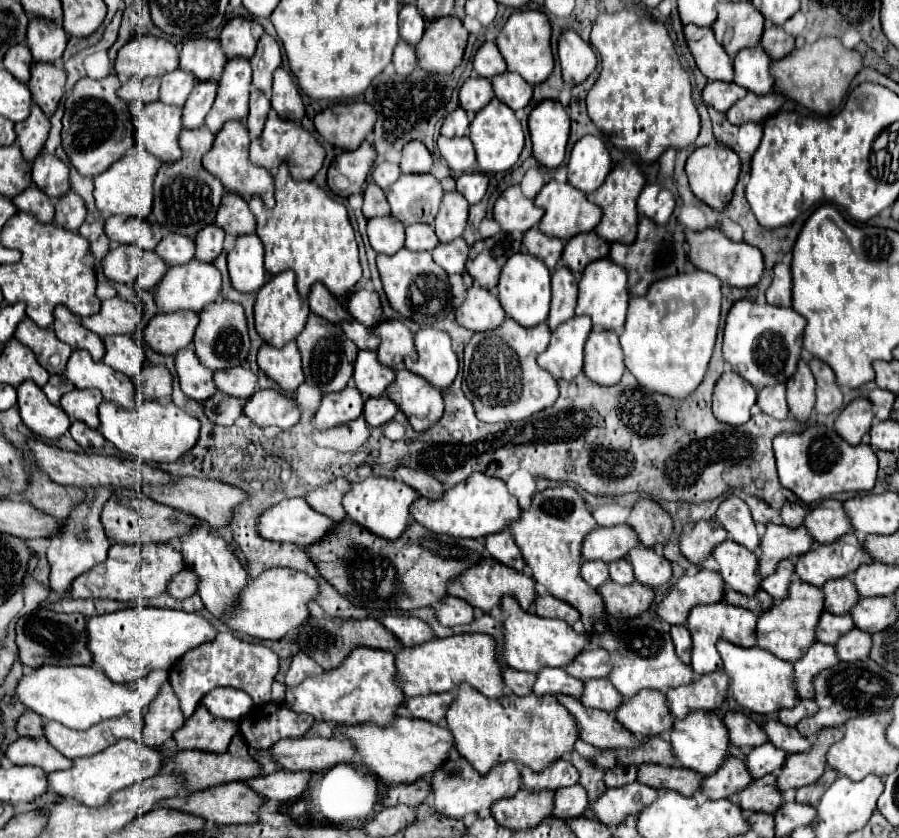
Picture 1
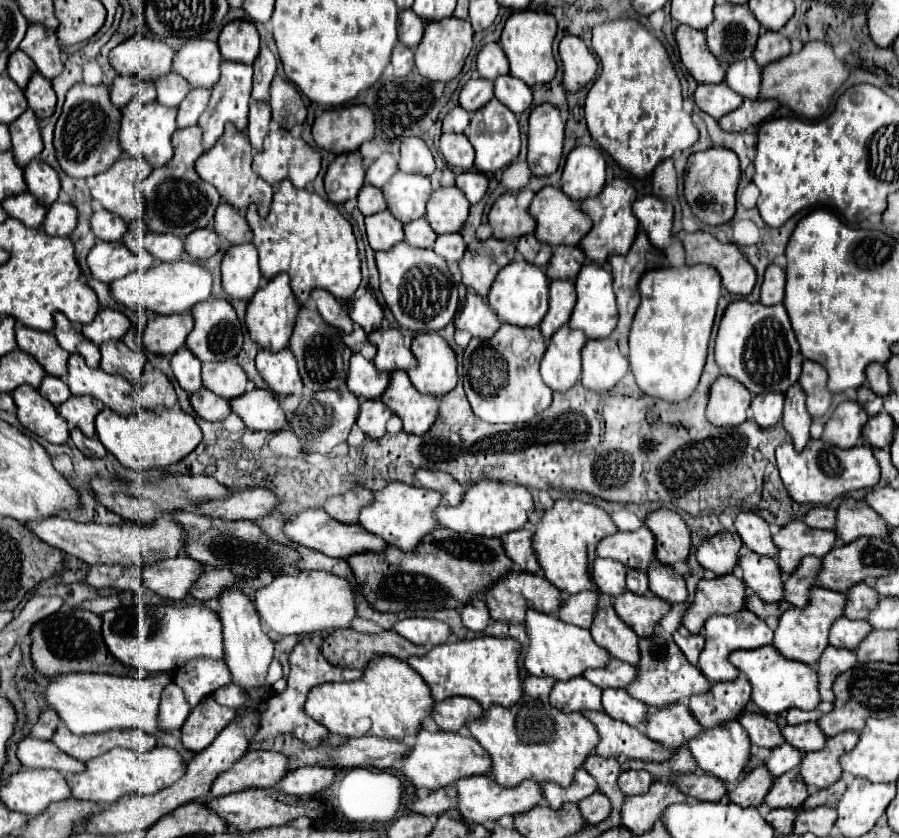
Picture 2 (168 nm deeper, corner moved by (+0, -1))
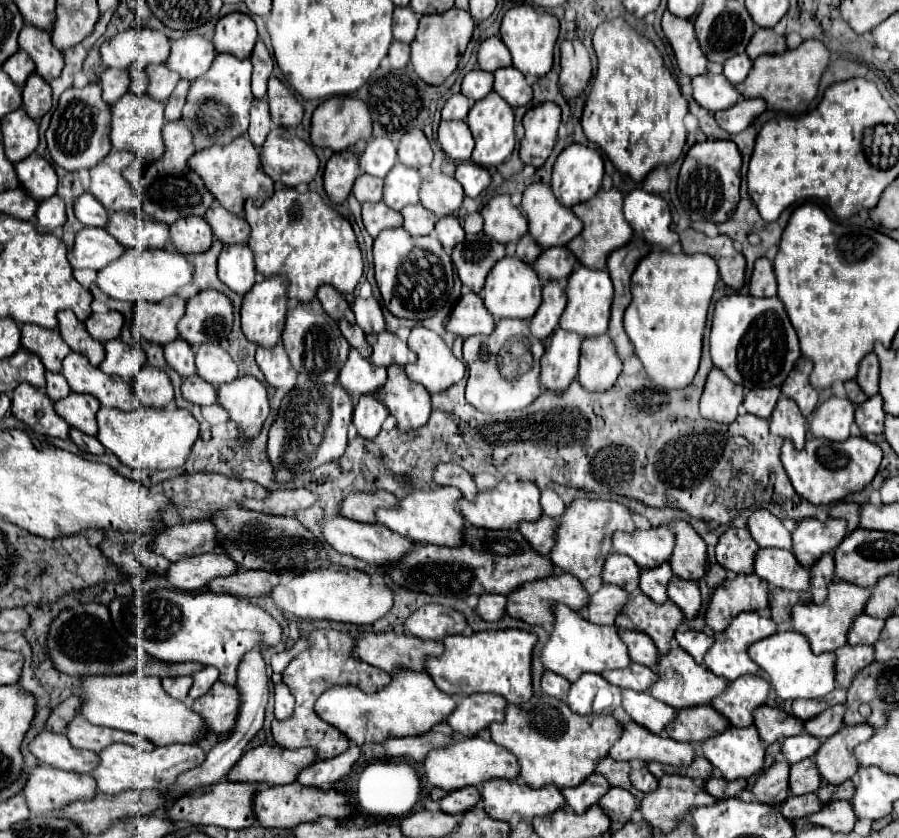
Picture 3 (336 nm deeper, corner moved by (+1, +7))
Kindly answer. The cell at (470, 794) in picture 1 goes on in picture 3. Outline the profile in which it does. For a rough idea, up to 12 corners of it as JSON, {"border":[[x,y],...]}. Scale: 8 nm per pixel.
{"border":[[491,779],[481,795],[487,815],[531,821],[567,807],[553,785],[533,789]]}

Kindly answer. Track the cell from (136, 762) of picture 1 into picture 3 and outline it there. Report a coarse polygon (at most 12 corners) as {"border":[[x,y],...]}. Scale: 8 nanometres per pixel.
{"border":[[199,745],[99,753],[97,789],[167,791],[205,759]]}

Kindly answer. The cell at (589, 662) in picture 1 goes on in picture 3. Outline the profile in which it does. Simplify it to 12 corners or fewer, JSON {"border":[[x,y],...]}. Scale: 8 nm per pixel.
{"border":[[639,663],[605,671],[621,689],[649,691],[657,673]]}

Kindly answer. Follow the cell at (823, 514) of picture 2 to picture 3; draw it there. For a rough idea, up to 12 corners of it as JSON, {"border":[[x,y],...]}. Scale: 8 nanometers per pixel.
{"border":[[835,503],[831,517],[847,521],[847,533],[859,527],[859,503]]}

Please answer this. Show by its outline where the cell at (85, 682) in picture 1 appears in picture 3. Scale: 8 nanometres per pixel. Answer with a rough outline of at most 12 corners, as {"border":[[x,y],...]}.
{"border":[[141,673],[85,677],[81,715],[157,747],[197,743],[203,717]]}

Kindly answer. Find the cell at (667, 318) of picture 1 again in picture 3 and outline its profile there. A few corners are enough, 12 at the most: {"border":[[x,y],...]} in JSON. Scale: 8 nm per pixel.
{"border":[[651,251],[625,331],[645,373],[687,387],[717,263]]}

